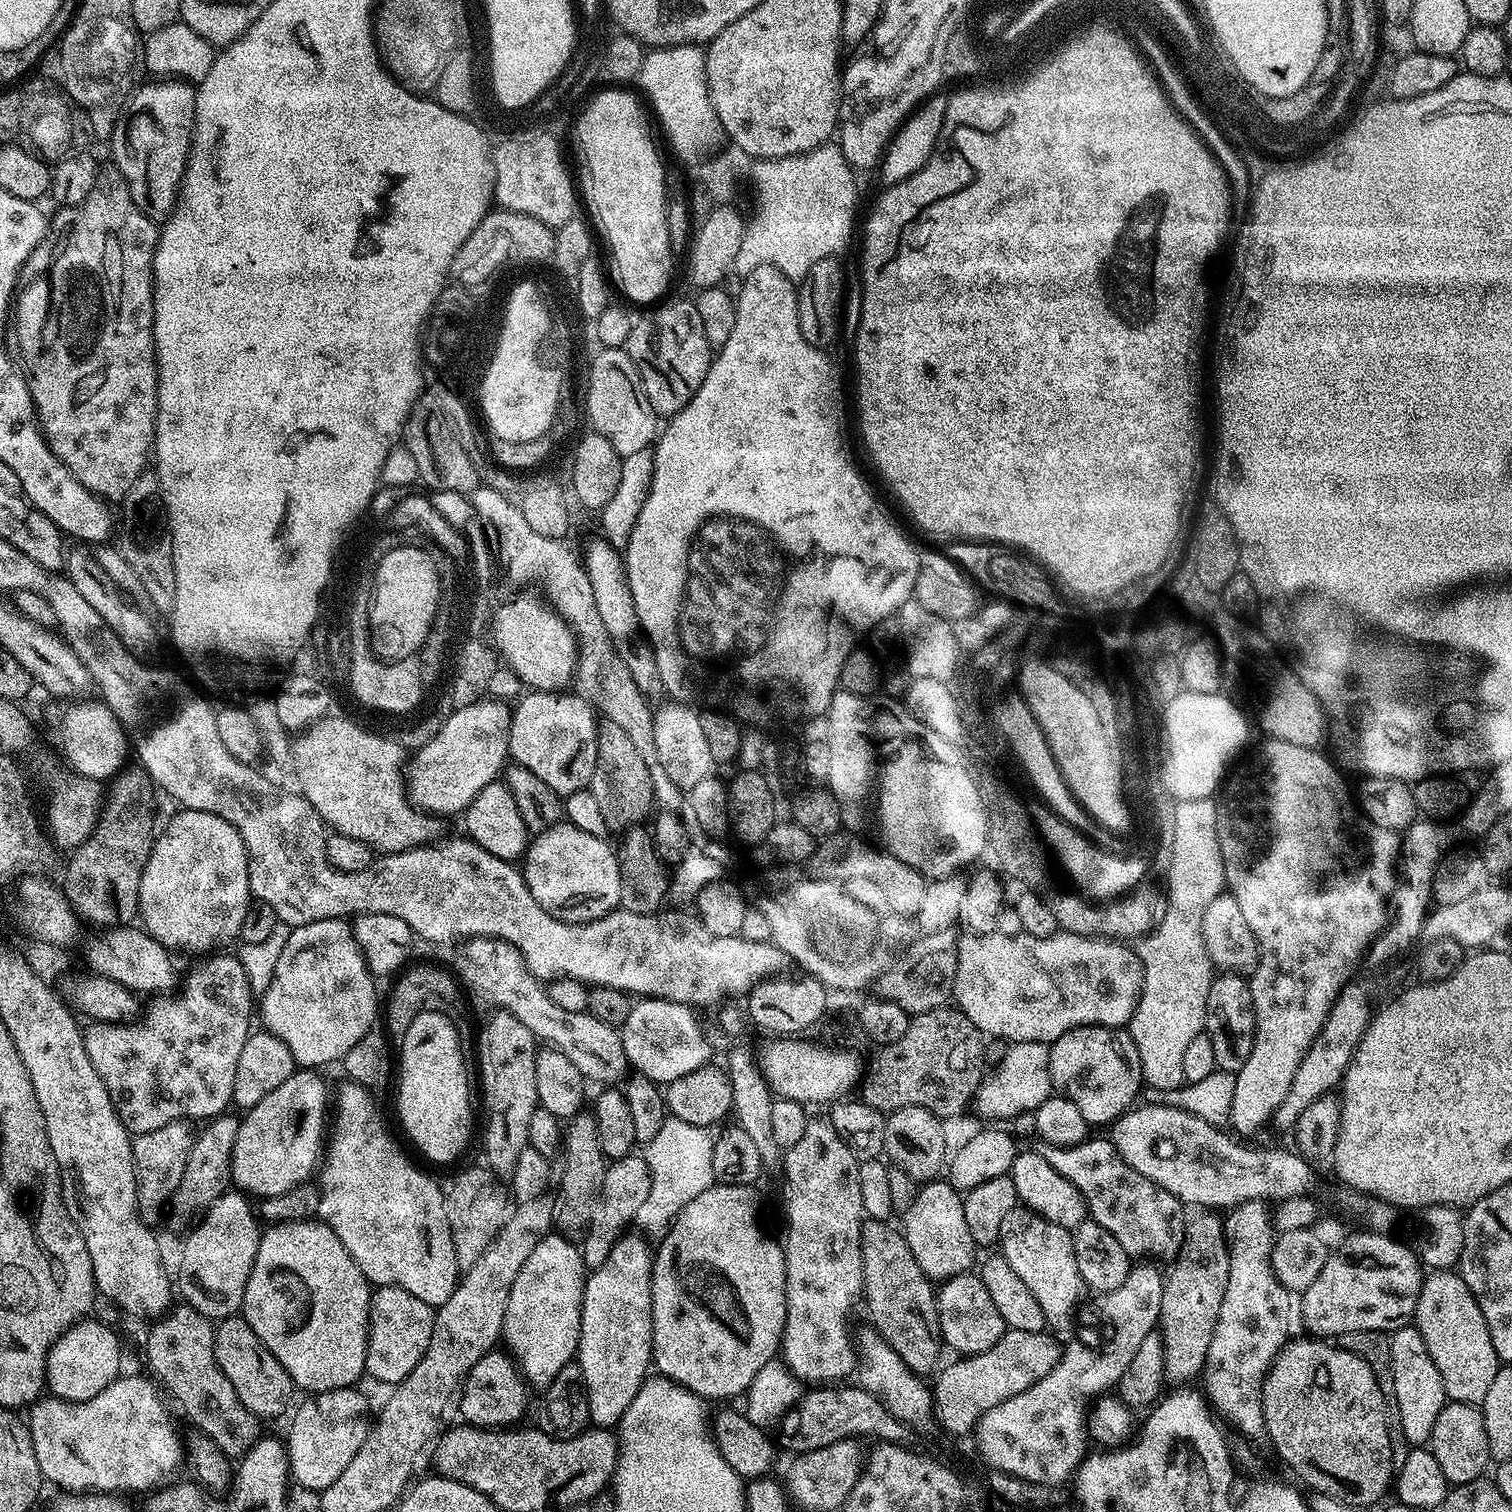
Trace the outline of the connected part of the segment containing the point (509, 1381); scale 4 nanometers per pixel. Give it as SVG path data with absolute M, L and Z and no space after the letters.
M493 1350L478 1358L460 1389L460 1416L473 1428L507 1430L519 1425L528 1408L529 1385L507 1351Z

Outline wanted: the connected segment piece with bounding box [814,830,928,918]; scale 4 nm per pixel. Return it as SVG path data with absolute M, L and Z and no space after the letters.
M841 830L834 836L825 836L817 843L814 857L814 865L816 864L820 871L817 873L830 880L849 880L851 876L861 876L875 882L882 886L882 893L886 894L886 898L890 898L894 910L909 918L915 918L922 907L922 897L928 889L924 875L906 866L906 862L898 862L898 858L894 858L889 852L876 846L871 848L859 835L847 836L846 832Z

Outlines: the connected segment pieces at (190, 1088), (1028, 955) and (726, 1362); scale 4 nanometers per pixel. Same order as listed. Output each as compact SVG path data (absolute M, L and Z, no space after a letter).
M216 954L205 964L200 964L188 976L188 982L184 986L184 994L180 1000L168 1000L172 998L156 998L152 1005L148 1008L148 1014L139 1022L132 1024L109 1024L107 1022L96 1022L91 1025L92 1029L84 1032L84 1045L86 1046L86 1054L90 1058L90 1062L94 1062L94 1070L98 1070L98 1078L102 1078L102 1082L106 1086L106 1090L110 1094L112 1104L116 1107L118 1118L123 1122L124 1127L129 1133L141 1136L150 1130L158 1130L158 1126L166 1126L175 1120L185 1122L193 1122L192 1120L200 1120L199 1122L208 1122L213 1117L221 1115L225 1111L224 1107L232 1104L232 1091L234 1090L234 1070L238 1070L238 1058L242 1055L242 1046L246 1046L250 1035L250 1027L248 1028L248 996L250 997L250 989L248 979L242 970L242 964L237 955L224 956L228 954Z
M1064 930L1054 936L1038 938L1019 936L965 935L959 941L960 962L956 971L954 1000L960 1011L978 1026L985 1037L997 1036L1012 1044L1042 1042L1051 1045L1072 1028L1082 1026L1106 1026L1123 1028L1136 1013L1136 1003L1144 985L1144 967L1139 955L1127 948L1127 943L1112 938L1075 936Z
M713 1183L706 1190L702 1190L702 1194L698 1194L698 1198L694 1198L690 1202L686 1202L686 1206L680 1211L677 1216L672 1220L672 1223L668 1225L664 1236L660 1240L660 1248L655 1249L652 1257L652 1364L655 1371L659 1375L663 1376L666 1380L672 1380L676 1384L682 1385L687 1388L689 1392L695 1394L695 1396L703 1398L705 1401L711 1402L711 1400L724 1400L720 1402L728 1402L731 1396L743 1397L747 1393L751 1382L757 1377L761 1368L766 1366L767 1363L775 1361L778 1353L782 1348L782 1341L784 1339L784 1327L786 1326L786 1266L784 1265L784 1249L780 1247L779 1243L775 1239L771 1240L766 1233L760 1229L760 1208L756 1205L756 1191L757 1189L752 1186L730 1186L729 1184L717 1184Z

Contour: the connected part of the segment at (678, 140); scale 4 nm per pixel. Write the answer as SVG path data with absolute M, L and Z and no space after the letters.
M674 44L671 46L656 46L651 49L645 55L644 61L642 62L642 66L640 67L640 74L638 77L638 85L640 84L639 91L643 93L643 95L646 97L648 95L647 103L650 105L652 103L652 108L654 111L656 111L656 116L658 119L660 119L660 124L662 127L665 128L667 134L670 136L670 140L672 142L672 148L676 152L681 152L684 156L692 156L695 154L703 153L704 149L709 147L710 141L708 140L712 136L712 128L715 129L717 127L716 123L716 115L714 114L714 110L712 109L712 103L710 102L710 94L708 93L708 79L706 78L706 62L704 61L704 54L705 49L703 47L694 45L694 44Z

